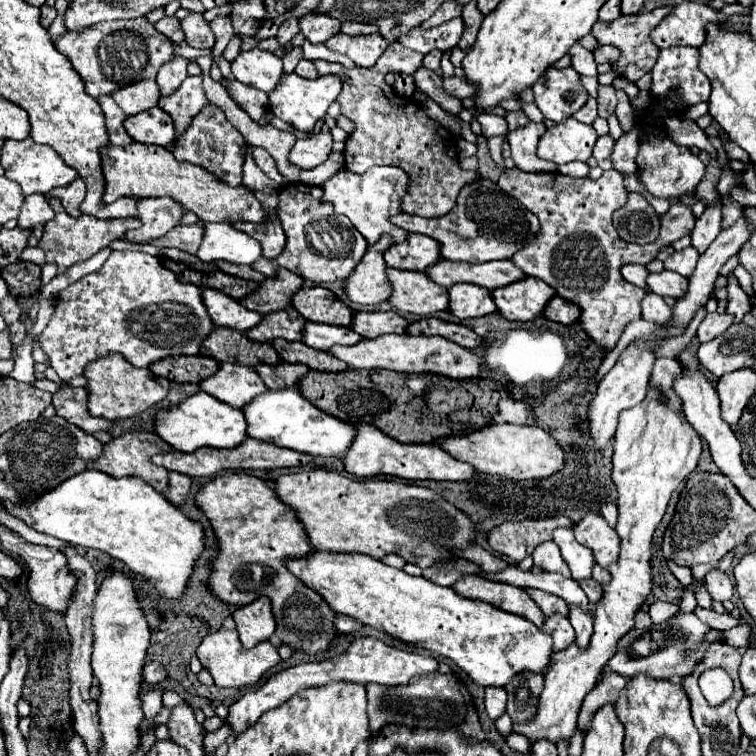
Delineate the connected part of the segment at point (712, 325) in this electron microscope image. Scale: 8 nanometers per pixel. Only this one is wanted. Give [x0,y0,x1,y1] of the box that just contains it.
[698,311,734,343]

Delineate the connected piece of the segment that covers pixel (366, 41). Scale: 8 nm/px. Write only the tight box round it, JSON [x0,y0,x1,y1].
[326,33,388,67]

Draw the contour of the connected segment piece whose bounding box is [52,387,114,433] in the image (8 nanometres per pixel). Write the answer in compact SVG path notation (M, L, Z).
M74 387L62 389L62 393L54 393L52 403L60 417L66 417L66 421L78 425L80 429L86 429L86 433L110 431L114 427L112 421L90 415L86 389L74 389Z

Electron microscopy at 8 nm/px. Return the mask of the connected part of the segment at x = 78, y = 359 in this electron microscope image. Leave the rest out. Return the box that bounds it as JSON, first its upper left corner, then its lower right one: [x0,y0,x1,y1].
[40,251,214,381]

